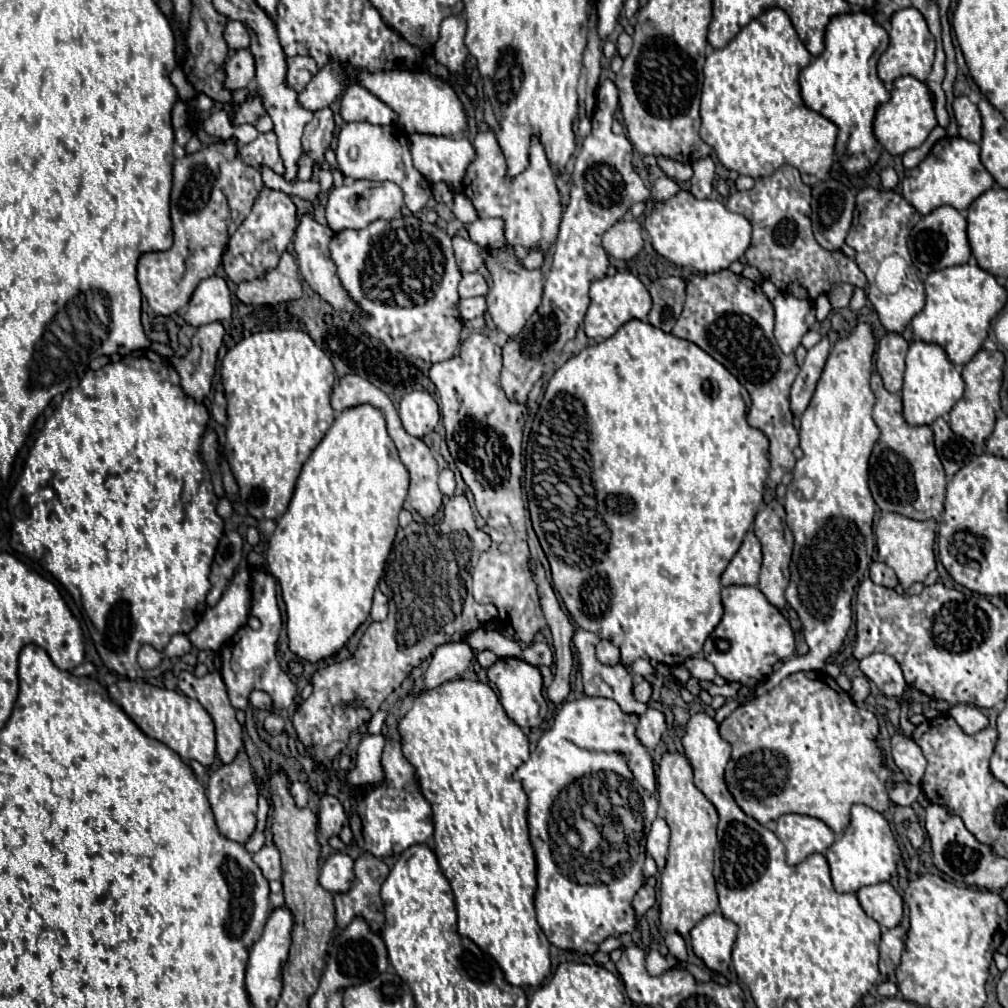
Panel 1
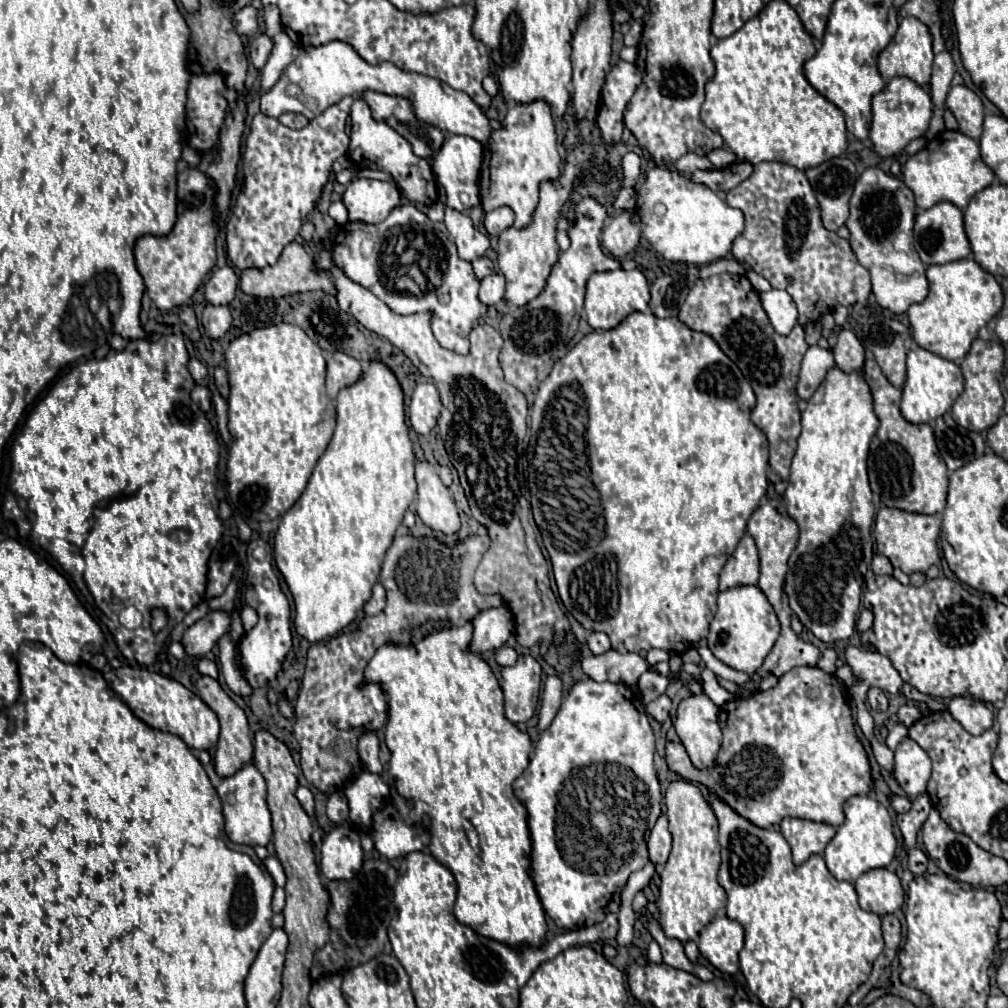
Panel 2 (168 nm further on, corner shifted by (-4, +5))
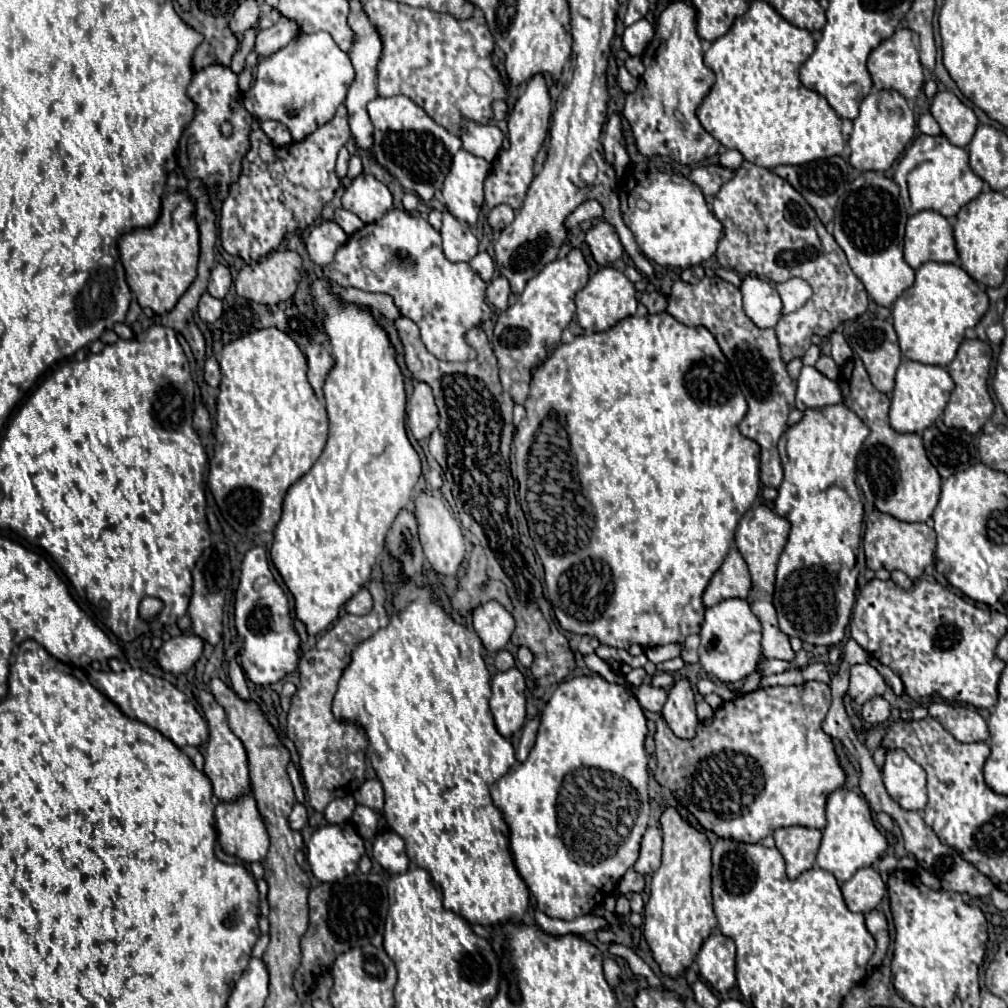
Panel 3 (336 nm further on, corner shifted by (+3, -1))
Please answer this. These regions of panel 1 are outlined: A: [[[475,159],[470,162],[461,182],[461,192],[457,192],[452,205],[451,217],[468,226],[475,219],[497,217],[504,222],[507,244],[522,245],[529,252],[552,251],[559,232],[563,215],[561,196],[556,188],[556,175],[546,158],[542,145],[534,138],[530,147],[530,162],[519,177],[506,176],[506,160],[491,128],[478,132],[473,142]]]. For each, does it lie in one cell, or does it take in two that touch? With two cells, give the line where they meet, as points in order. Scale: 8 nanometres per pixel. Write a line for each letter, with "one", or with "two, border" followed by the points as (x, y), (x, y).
A: two, border (460, 192), (470, 201), (478, 217)

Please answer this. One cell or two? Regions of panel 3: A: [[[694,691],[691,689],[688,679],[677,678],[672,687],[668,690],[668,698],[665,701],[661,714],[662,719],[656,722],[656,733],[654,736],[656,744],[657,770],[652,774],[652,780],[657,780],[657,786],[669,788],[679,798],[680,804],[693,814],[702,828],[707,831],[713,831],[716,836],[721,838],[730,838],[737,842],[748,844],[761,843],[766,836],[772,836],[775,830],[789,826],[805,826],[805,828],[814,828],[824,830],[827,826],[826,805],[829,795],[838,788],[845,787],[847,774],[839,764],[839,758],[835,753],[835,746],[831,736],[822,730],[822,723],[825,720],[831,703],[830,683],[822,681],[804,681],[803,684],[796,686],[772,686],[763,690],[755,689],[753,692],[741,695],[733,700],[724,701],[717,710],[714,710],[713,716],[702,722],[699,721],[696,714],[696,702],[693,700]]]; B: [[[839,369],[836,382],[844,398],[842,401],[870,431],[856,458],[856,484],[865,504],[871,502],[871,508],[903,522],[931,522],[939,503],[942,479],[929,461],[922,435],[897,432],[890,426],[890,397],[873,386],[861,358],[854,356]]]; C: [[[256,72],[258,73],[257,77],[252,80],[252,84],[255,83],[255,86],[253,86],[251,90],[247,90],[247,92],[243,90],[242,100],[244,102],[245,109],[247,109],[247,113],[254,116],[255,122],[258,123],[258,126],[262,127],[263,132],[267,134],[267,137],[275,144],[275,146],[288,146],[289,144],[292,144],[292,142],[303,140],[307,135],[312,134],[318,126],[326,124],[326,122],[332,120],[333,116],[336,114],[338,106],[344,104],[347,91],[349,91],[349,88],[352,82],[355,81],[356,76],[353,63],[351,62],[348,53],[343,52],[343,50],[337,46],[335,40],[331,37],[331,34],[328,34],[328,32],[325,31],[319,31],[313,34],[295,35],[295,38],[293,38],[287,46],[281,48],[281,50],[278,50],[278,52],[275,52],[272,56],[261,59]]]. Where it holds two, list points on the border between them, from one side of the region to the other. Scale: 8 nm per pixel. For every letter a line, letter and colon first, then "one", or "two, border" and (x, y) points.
A: two, border (662, 719), (678, 737), (685, 739), (690, 739), (696, 734), (696, 729), (700, 722)
B: one
C: two, border (257, 122), (266, 119), (280, 121), (289, 130), (290, 136), (294, 141)

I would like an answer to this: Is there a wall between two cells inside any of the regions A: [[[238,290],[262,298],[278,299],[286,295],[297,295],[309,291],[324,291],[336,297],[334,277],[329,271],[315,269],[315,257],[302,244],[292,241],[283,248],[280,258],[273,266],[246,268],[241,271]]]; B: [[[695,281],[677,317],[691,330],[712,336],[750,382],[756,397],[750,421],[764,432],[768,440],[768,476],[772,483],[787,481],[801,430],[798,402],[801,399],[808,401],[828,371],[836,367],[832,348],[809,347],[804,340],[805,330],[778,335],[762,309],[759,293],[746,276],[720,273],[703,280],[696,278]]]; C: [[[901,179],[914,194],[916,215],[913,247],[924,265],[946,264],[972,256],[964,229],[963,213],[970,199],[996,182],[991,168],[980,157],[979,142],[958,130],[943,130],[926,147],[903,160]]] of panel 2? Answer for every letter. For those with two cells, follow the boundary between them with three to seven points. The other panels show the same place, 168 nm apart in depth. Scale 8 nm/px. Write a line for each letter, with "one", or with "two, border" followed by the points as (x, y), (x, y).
A: one
B: two, border (808, 346), (803, 354), (798, 379), (794, 385), (794, 390), (800, 399)
C: two, border (917, 210), (925, 209), (938, 201), (945, 200), (953, 203), (963, 211)

